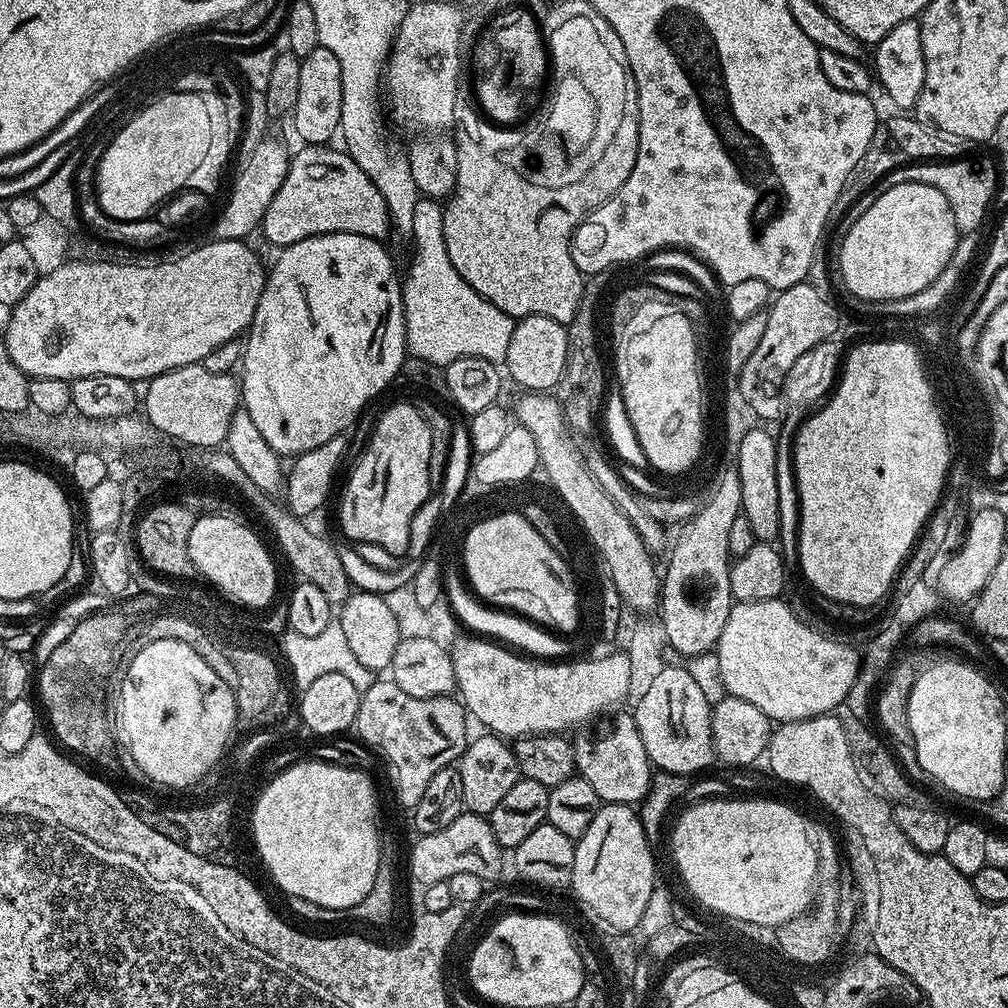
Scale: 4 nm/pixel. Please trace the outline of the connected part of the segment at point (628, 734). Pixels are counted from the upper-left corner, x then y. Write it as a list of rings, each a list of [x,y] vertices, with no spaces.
[[[617,715],[612,725],[605,732],[597,734],[593,740],[576,740],[574,747],[576,749],[576,771],[578,775],[586,782],[590,782],[590,786],[594,786],[594,790],[598,794],[598,798],[605,804],[631,804],[639,805],[648,793],[651,785],[654,769],[648,755],[646,754],[646,746],[642,746],[642,734],[638,734],[638,726],[635,719],[631,715]]]

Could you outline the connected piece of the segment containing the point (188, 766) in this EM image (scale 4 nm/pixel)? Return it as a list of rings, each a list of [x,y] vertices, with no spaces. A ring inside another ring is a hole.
[[[177,640],[150,642],[145,648],[138,650],[134,662],[130,662],[130,668],[126,670],[126,678],[122,682],[118,697],[116,724],[118,725],[118,739],[124,744],[126,751],[133,755],[134,762],[137,763],[141,771],[151,778],[156,786],[163,786],[166,789],[170,784],[186,784],[188,781],[194,780],[200,772],[204,771],[204,768],[208,767],[208,764],[225,759],[226,753],[224,751],[228,748],[228,739],[231,738],[236,724],[238,725],[236,694],[211,669],[209,661],[203,655],[194,654],[194,650],[190,650],[190,646],[186,646],[186,642],[178,642]]]

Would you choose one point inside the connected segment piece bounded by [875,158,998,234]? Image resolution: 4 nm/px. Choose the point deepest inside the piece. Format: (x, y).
(970, 186)

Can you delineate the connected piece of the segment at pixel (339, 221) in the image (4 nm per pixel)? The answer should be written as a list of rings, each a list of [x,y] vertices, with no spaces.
[[[304,146],[301,152],[288,161],[286,178],[282,186],[278,186],[278,194],[264,215],[262,233],[270,243],[276,244],[277,249],[288,247],[294,242],[302,242],[307,236],[321,236],[322,234],[362,234],[371,240],[383,241],[384,235],[393,231],[391,216],[388,213],[386,200],[374,184],[363,172],[362,167],[354,162],[354,158],[339,147],[333,146]]]

